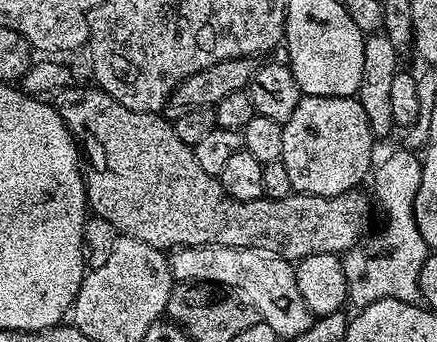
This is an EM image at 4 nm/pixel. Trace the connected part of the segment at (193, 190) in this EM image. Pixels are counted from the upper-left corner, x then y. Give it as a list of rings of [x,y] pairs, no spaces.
[[[70,84],[56,91],[55,105],[63,124],[69,129],[70,134],[73,135],[78,143],[83,144],[83,158],[87,163],[83,170],[83,177],[85,179],[85,201],[88,209],[96,217],[107,220],[107,224],[111,224],[117,229],[118,235],[143,240],[160,251],[164,251],[165,246],[169,246],[168,248],[180,248],[182,246],[238,246],[239,248],[266,250],[268,254],[278,254],[281,258],[290,260],[300,260],[312,254],[336,254],[341,256],[363,238],[364,230],[369,226],[369,198],[364,194],[364,189],[358,188],[347,192],[339,192],[339,196],[311,196],[310,194],[294,192],[287,195],[286,198],[263,197],[250,202],[240,202],[231,196],[227,196],[227,192],[221,187],[220,181],[214,175],[203,172],[203,168],[199,168],[199,160],[195,160],[192,146],[183,144],[183,140],[179,140],[179,136],[175,136],[170,119],[160,113],[131,112],[127,108],[123,108],[123,104],[119,104],[119,100],[107,96],[107,92],[103,92],[99,88],[92,89],[88,90],[85,86]]]

